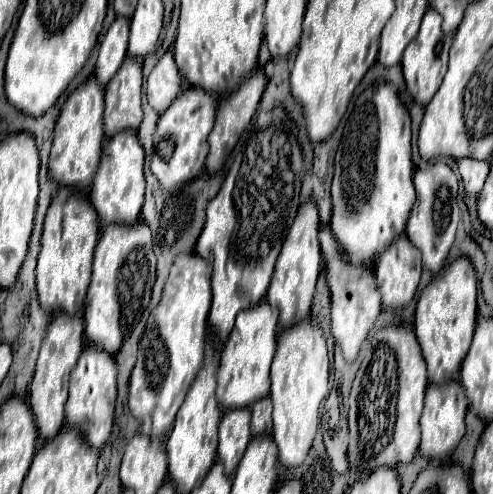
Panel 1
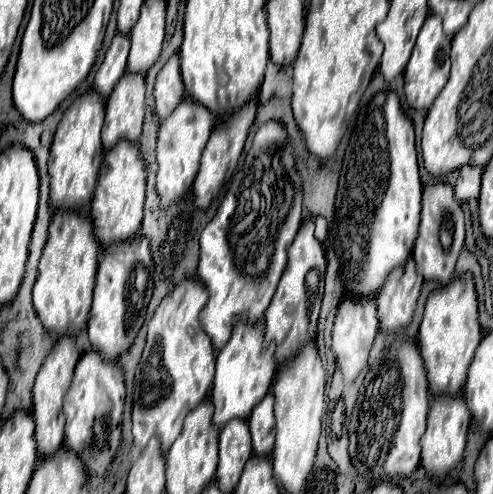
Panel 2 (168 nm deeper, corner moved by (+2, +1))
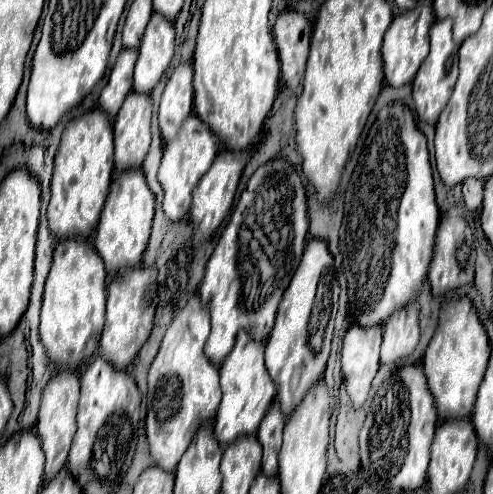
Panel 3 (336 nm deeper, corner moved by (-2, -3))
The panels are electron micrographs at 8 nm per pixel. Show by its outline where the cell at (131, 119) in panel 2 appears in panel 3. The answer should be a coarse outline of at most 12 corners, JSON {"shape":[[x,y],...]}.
{"shape":[[129,92],[113,124],[117,172],[151,144],[151,96]]}

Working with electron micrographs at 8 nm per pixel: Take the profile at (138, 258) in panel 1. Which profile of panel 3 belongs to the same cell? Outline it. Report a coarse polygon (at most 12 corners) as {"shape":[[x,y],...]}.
{"shape":[[157,270],[107,286],[99,354],[125,370],[151,334]]}

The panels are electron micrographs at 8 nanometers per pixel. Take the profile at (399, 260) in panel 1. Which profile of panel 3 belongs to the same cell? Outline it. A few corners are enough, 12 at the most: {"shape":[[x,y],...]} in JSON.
{"shape":[[419,306],[383,326],[381,364],[397,364],[419,342]]}

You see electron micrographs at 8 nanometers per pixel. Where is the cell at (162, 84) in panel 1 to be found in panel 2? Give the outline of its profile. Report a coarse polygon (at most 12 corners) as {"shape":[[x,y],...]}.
{"shape":[[179,56],[157,74],[153,96],[159,120],[181,102]]}

